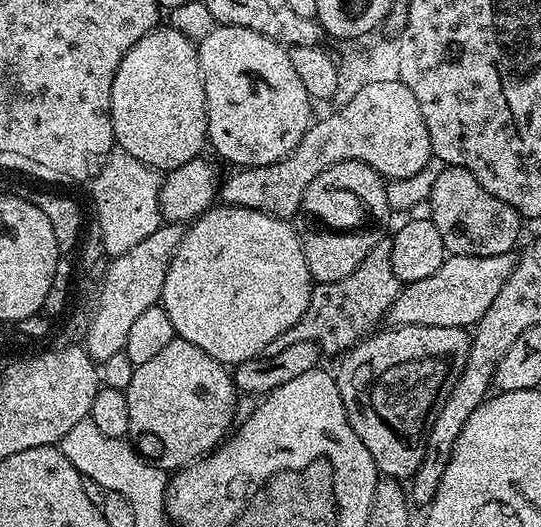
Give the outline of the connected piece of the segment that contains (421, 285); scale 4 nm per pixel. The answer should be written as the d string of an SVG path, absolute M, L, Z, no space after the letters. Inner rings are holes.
M514 251L505 254L493 254L492 256L452 256L448 255L444 260L441 270L429 274L429 278L421 278L412 284L403 284L397 296L397 302L387 311L385 320L388 325L398 326L408 324L409 326L453 326L454 328L470 329L483 317L485 310L493 306L501 286L509 282L509 274L513 274L517 263Z

